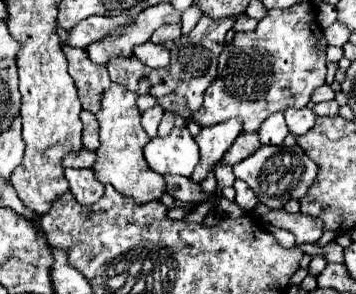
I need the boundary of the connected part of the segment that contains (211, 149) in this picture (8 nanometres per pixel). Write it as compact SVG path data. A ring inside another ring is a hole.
M231 118L227 122L215 124L211 128L201 128L201 132L195 136L195 142L201 150L201 160L191 176L193 182L201 182L207 178L211 168L221 162L225 150L235 142L235 138L241 134L241 120Z

